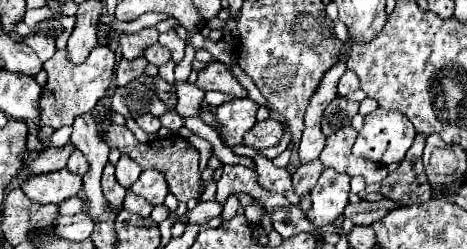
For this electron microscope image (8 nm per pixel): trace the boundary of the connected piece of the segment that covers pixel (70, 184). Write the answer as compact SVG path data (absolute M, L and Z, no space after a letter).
M68 169L56 173L38 173L20 183L20 189L38 203L62 203L82 189L82 177L74 177Z

